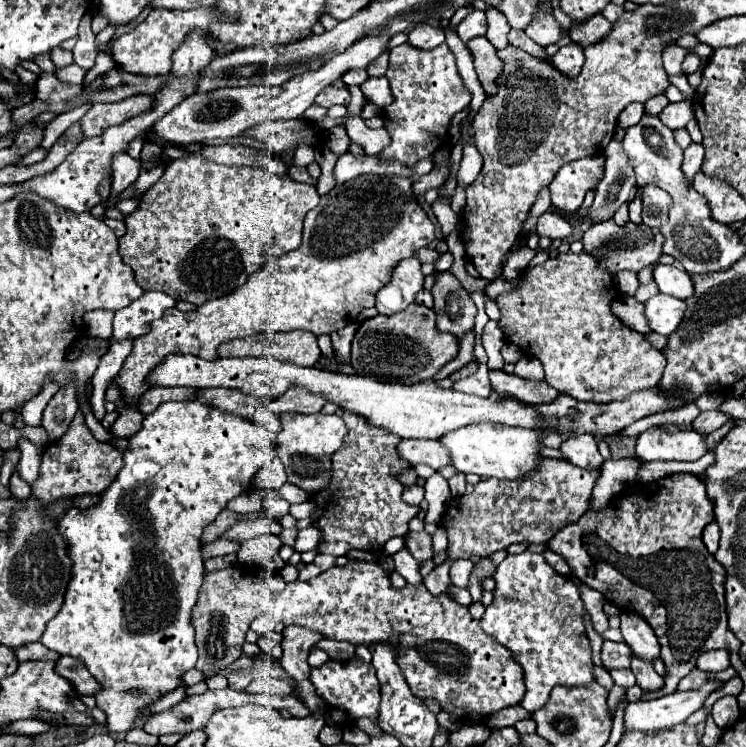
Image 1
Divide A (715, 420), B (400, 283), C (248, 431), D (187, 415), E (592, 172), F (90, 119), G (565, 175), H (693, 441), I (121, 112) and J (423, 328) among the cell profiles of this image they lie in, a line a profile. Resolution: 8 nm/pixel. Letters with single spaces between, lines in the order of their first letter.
A
B
C D
E G
F I
H
J

